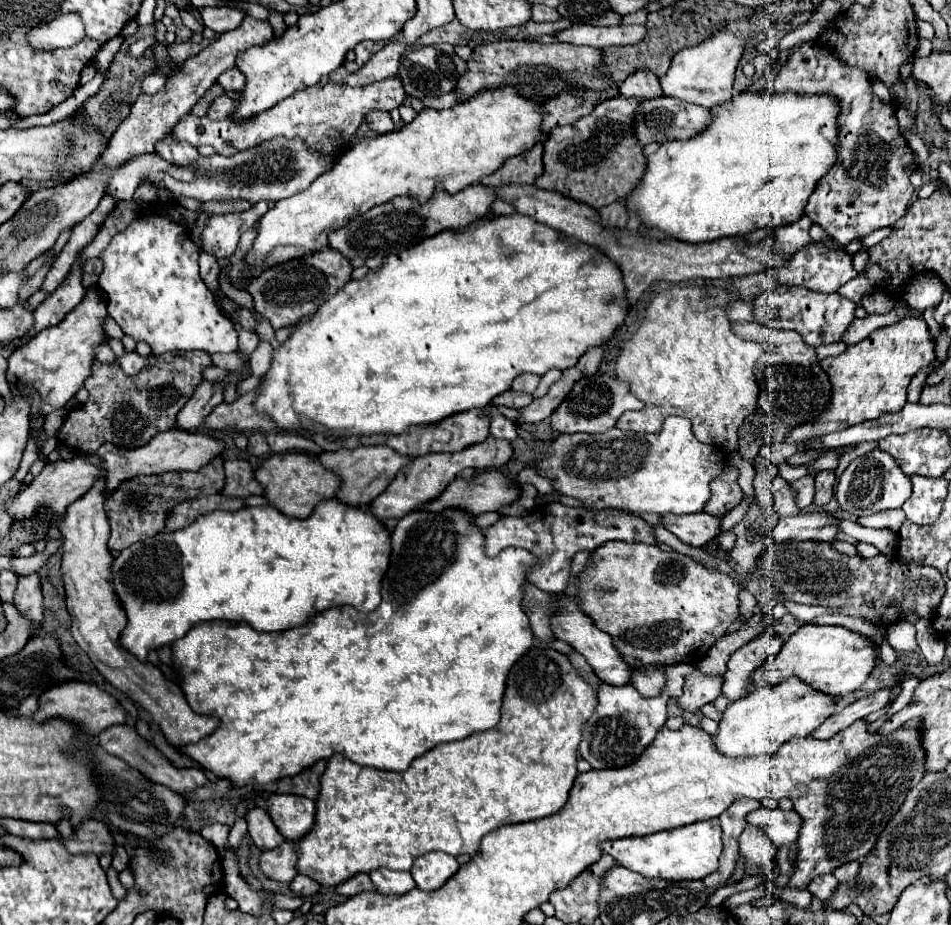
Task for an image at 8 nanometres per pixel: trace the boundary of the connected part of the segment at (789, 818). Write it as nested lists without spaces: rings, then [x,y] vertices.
[[[760,807],[752,811],[746,821],[750,825],[762,827],[776,849],[784,845],[792,845],[798,839],[798,831],[802,827],[802,817],[796,811],[782,811],[782,809],[766,809]]]

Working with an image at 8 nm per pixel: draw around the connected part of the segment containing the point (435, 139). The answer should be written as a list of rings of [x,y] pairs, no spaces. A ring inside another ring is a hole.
[[[512,87],[504,89],[490,89],[480,91],[476,97],[470,97],[466,103],[460,103],[452,109],[436,111],[436,109],[424,109],[416,115],[416,119],[408,125],[404,125],[400,131],[376,135],[370,139],[360,139],[354,147],[350,147],[342,157],[336,159],[334,167],[326,173],[322,173],[306,191],[300,191],[288,199],[282,199],[274,203],[274,207],[260,217],[258,221],[258,235],[254,239],[252,249],[246,253],[244,263],[250,267],[262,267],[270,269],[282,263],[288,263],[292,259],[302,259],[308,253],[316,253],[328,247],[328,233],[336,231],[342,225],[346,225],[352,217],[370,211],[376,205],[382,205],[396,195],[410,195],[414,185],[414,199],[426,201],[434,195],[436,183],[442,183],[448,193],[458,193],[468,185],[474,185],[480,181],[480,177],[490,175],[498,171],[498,167],[524,151],[530,149],[532,143],[542,141],[540,135],[540,105],[532,99],[520,97]]]

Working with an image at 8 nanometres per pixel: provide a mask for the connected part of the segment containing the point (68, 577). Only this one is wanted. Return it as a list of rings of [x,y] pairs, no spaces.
[[[100,481],[94,483],[94,487],[88,491],[88,495],[84,495],[82,499],[70,503],[70,507],[66,509],[64,519],[58,523],[64,543],[62,543],[62,579],[64,579],[64,589],[66,589],[66,605],[68,605],[68,613],[72,617],[72,637],[76,639],[76,643],[86,651],[86,655],[92,659],[92,663],[96,665],[96,669],[106,677],[106,681],[110,681],[118,691],[126,693],[134,703],[138,703],[144,711],[150,713],[152,721],[162,729],[166,741],[180,749],[184,745],[190,743],[198,743],[200,739],[204,739],[206,735],[214,733],[220,725],[220,719],[216,717],[208,717],[208,715],[198,715],[190,709],[182,689],[178,687],[178,683],[170,681],[164,677],[164,673],[154,667],[152,663],[142,663],[138,661],[134,655],[128,655],[122,647],[118,647],[118,635],[126,625],[126,615],[118,603],[118,597],[114,595],[112,585],[108,583],[110,579],[110,563],[112,563],[112,555],[106,547],[108,537],[110,537],[110,525],[106,519],[106,511],[104,511],[104,485]]]

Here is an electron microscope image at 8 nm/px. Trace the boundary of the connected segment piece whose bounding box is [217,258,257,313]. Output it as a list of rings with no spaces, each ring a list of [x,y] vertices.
[[[219,258],[217,262],[220,267],[220,287],[221,290],[232,299],[234,302],[238,303],[240,306],[247,308],[248,310],[257,313],[254,309],[252,296],[246,290],[239,290],[233,287],[228,280],[228,277],[225,273],[225,269],[229,265],[228,258]]]

